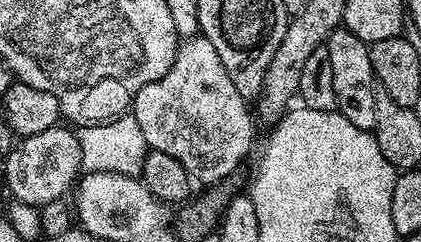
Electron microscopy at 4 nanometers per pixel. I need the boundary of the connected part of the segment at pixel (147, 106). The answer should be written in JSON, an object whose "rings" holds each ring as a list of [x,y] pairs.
{"rings":[[[200,34],[184,39],[175,51],[171,69],[160,80],[149,82],[149,86],[135,95],[133,114],[137,118],[137,126],[141,126],[141,134],[145,134],[148,149],[177,158],[177,162],[181,162],[181,166],[185,166],[191,175],[192,181],[199,183],[200,180],[203,186],[215,186],[238,170],[239,163],[246,158],[255,140],[256,121],[247,104],[244,96],[237,94],[237,86],[233,86],[221,58],[217,58],[213,42]]]}

